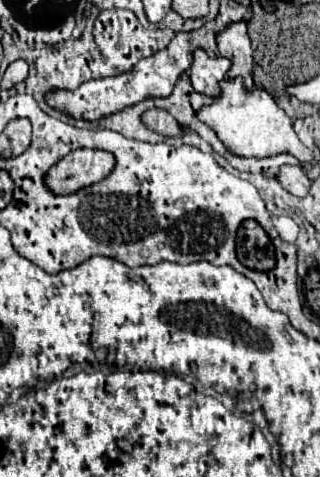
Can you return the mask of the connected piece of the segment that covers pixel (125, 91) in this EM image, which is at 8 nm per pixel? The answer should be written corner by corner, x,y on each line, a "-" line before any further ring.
176,34
176,38
164,48
158,50
156,54
142,58
130,72
112,76
112,78
100,78
100,80
90,80
80,84
74,92
70,90
52,90
46,94
46,104
52,106
58,112
64,112
68,116
74,118
84,118
84,120
100,120
108,114
120,112
126,106
138,104
146,98
160,98
160,96
170,96
172,88
176,84
176,80
180,78
182,70
188,70
188,66
192,64
192,56
178,56
178,40
180,36

